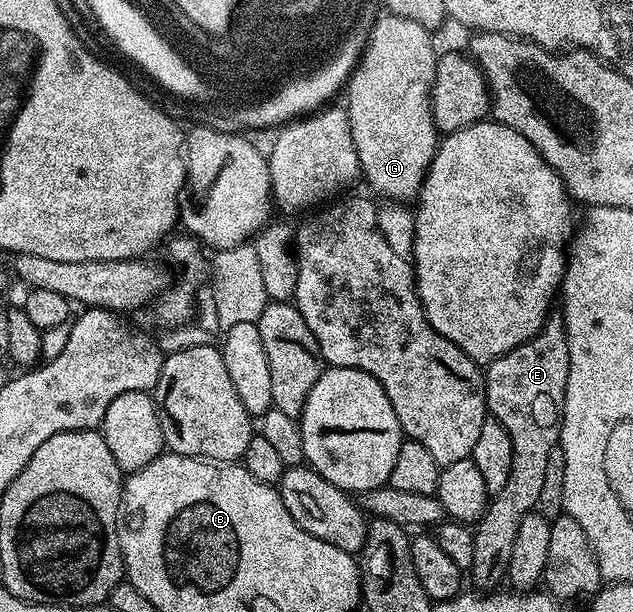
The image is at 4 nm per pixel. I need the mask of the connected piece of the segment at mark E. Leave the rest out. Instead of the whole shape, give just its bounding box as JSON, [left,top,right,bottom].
[467,315,569,591]

